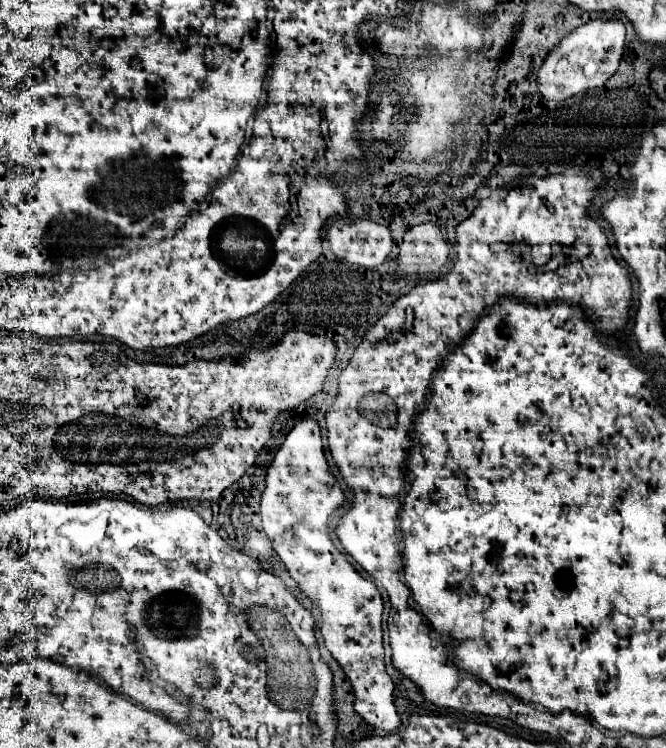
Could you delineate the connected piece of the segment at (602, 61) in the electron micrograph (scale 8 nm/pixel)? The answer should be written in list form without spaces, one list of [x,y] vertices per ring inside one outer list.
[[[592,20],[566,34],[546,56],[536,74],[538,92],[546,100],[566,100],[586,90],[604,86],[604,82],[618,70],[624,52],[626,28],[620,20]]]

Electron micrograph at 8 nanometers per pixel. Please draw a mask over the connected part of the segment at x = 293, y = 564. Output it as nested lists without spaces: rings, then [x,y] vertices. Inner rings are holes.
[[[302,418],[288,432],[266,470],[266,488],[260,500],[262,530],[300,590],[318,604],[324,644],[352,682],[354,710],[366,724],[394,732],[400,726],[400,716],[392,700],[394,682],[384,666],[382,596],[374,582],[362,578],[334,548],[328,536],[328,520],[342,504],[344,492],[328,468],[320,426],[314,418]]]

